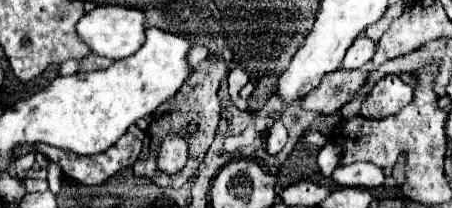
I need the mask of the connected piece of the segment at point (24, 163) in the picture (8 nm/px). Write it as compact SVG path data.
M32 150L32 152L28 152L26 156L20 156L20 158L16 160L16 174L18 174L20 178L24 176L24 172L26 172L28 168L34 166L34 158L36 158L36 152Z

